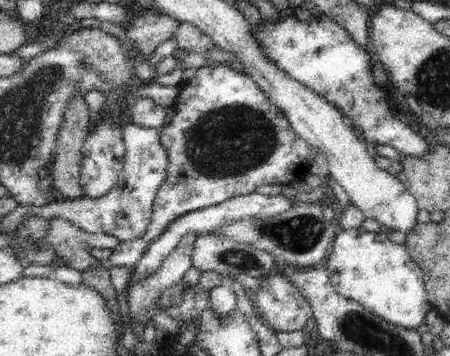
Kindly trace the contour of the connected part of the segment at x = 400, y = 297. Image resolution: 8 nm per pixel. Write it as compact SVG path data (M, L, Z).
M362 227L341 230L331 246L326 265L331 283L338 294L357 302L372 314L390 322L390 324L408 330L416 330L420 324L425 322L426 314L433 308L425 289L423 270L410 258L406 247L402 244L390 242L387 234L367 232Z

